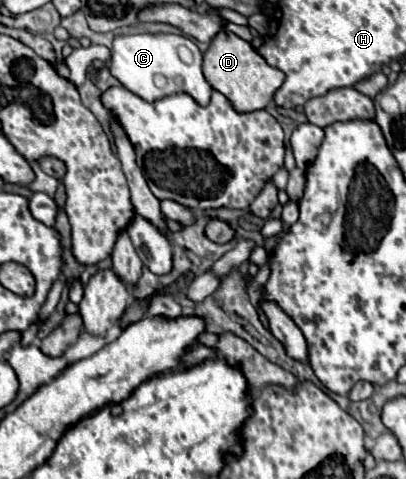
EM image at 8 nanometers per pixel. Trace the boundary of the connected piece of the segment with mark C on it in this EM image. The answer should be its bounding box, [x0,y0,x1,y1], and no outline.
[111,33,211,105]

